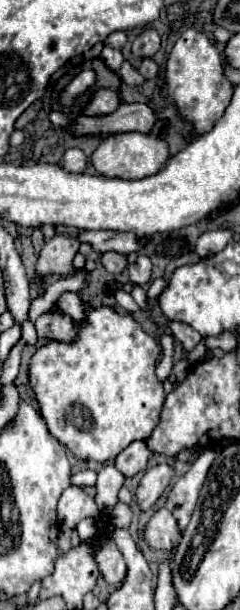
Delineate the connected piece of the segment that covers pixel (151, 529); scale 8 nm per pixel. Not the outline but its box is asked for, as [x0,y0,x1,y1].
[143,507,181,551]

